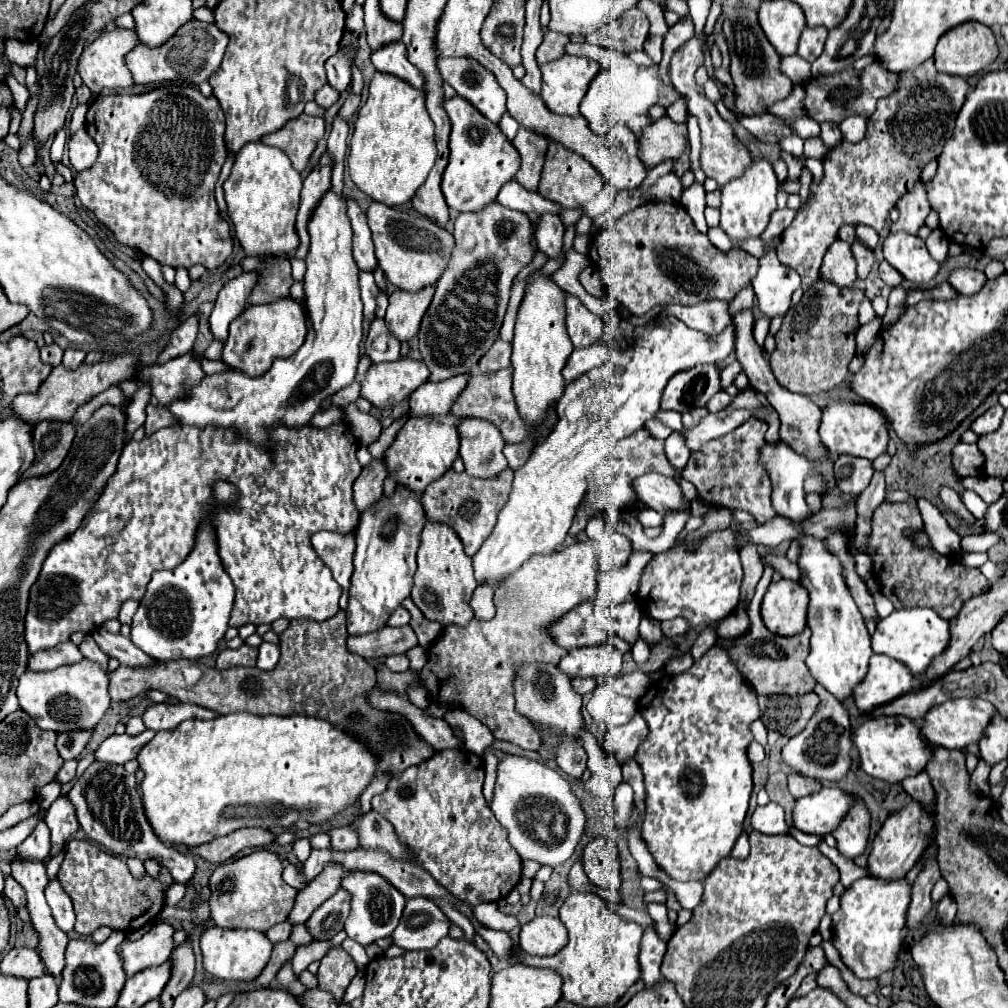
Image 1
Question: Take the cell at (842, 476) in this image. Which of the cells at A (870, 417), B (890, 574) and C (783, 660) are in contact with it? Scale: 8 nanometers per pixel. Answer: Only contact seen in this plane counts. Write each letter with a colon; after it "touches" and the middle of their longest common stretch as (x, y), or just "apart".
A: touches (854, 455)
B: apart
C: apart

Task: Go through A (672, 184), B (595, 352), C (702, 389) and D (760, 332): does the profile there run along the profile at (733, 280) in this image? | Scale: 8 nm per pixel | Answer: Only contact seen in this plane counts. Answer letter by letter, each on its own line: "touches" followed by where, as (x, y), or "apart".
A: touches (663, 201)
B: apart
C: apart
D: apart

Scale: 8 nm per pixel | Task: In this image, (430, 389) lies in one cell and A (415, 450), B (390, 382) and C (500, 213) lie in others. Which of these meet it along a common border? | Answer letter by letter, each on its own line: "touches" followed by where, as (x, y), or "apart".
A: touches (430, 416)
B: touches (417, 387)
C: touches (449, 377)

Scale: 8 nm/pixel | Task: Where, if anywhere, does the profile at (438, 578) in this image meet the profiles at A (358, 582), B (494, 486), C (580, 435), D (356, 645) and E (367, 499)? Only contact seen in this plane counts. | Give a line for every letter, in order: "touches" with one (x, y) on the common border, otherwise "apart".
A: touches (415, 557)
B: touches (454, 531)
C: touches (473, 571)
D: apart
E: apart

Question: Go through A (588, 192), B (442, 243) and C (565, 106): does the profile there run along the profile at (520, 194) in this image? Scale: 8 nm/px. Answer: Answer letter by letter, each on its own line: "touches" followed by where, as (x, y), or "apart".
A: touches (544, 196)
B: apart
C: apart

